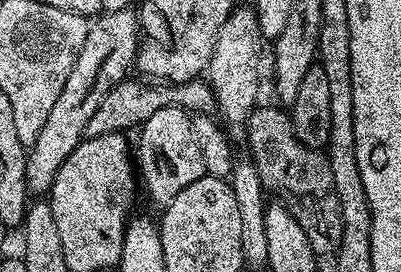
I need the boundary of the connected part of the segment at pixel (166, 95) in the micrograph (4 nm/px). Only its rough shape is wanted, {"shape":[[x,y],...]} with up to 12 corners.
{"shape":[[128,78],[93,110],[84,137],[134,129],[170,104],[217,108],[206,79]]}

